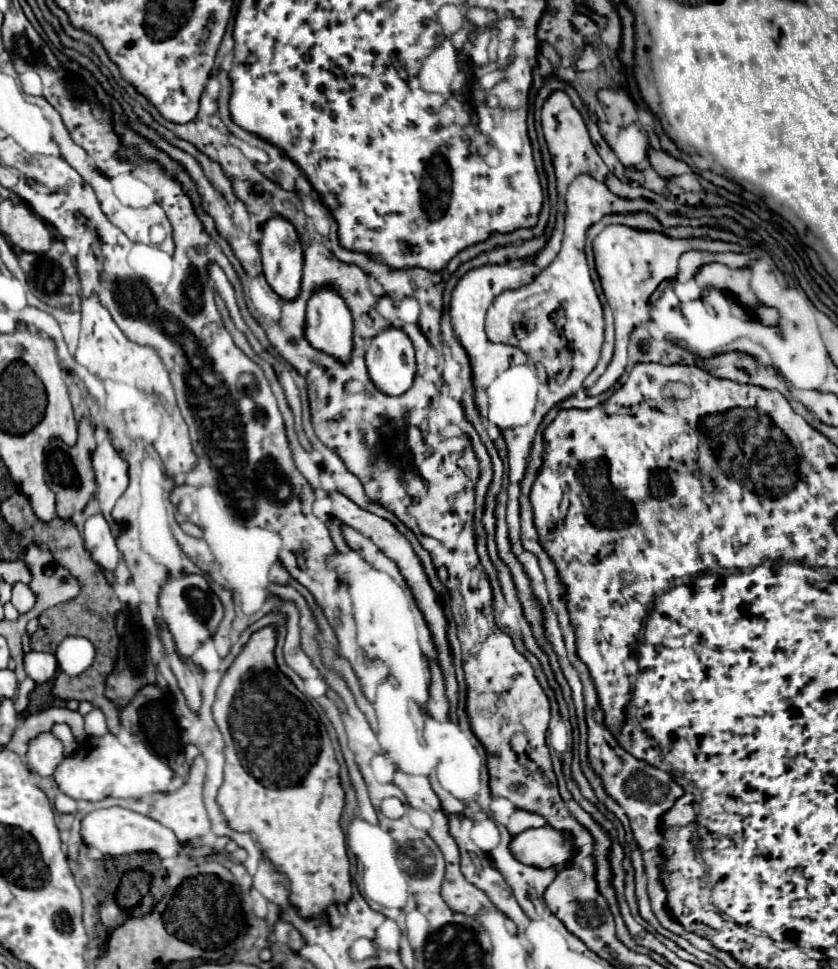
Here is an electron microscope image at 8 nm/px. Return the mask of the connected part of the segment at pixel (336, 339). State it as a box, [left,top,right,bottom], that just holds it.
[305,289,353,365]

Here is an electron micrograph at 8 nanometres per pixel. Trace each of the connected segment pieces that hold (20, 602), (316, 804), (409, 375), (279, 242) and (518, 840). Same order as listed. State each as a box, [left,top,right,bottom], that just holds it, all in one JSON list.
[[11,583,37,613],[213,629,351,919],[365,327,415,397],[261,217,303,301],[509,825,571,867]]

